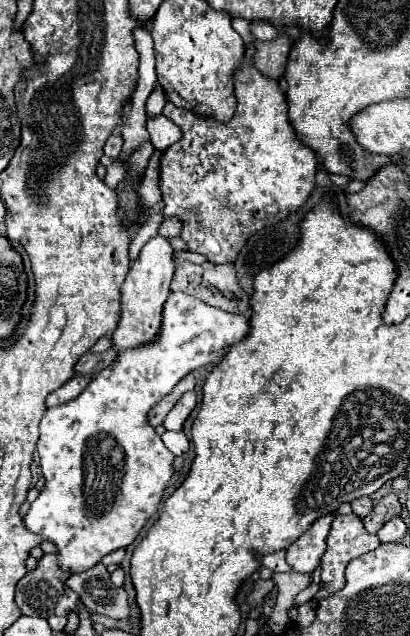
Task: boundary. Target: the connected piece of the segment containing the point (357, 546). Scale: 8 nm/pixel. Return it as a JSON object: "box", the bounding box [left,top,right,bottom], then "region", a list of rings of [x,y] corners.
{"box":[313,513,379,601],"region":[[[349,513],[349,515],[335,517],[335,521],[331,523],[331,529],[329,529],[329,535],[327,535],[327,549],[325,549],[325,553],[321,557],[321,589],[319,589],[321,595],[315,595],[313,601],[321,601],[321,599],[331,597],[337,591],[341,591],[345,587],[343,573],[345,573],[347,563],[351,559],[367,553],[367,551],[373,551],[375,547],[379,547],[379,539],[365,531],[365,527],[363,527],[363,523],[361,523],[361,519],[357,515]]]}

